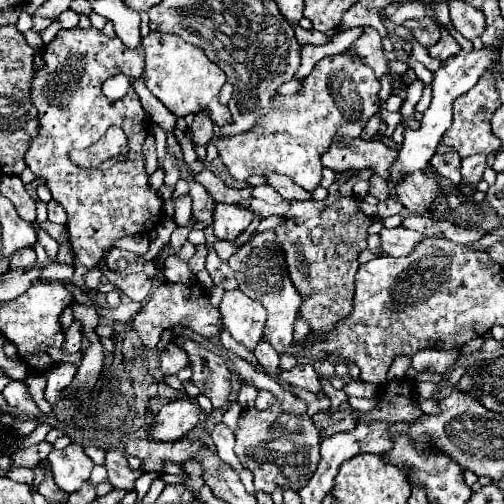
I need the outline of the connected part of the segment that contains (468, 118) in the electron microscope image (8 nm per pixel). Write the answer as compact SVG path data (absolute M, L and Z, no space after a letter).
M485 72L467 94L459 96L453 102L453 124L443 134L441 144L447 148L453 148L457 154L461 154L461 158L473 156L473 154L489 154L493 150L499 150L499 138L495 138L491 134L491 126L489 126L489 120L499 106L501 106L501 100L495 90L493 76L489 72Z

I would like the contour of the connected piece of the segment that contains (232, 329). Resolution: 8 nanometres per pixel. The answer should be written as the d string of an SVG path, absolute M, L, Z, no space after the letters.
M231 290L225 292L219 312L233 340L243 344L247 350L255 350L265 322L263 306L257 300L245 296L241 290Z

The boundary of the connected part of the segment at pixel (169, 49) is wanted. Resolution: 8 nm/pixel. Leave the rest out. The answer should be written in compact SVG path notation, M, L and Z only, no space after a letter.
M149 32L147 36L141 38L141 44L147 52L145 70L141 78L145 80L145 86L153 92L153 96L157 96L175 116L187 116L199 110L211 110L211 118L215 118L215 124L219 128L231 124L229 108L221 106L217 100L217 94L227 78L223 70L215 62L211 62L199 46L185 42L177 34L165 34L165 32Z

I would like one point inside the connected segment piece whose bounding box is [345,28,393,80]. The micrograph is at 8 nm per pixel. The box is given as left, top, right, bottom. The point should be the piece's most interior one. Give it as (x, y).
(368, 48)

